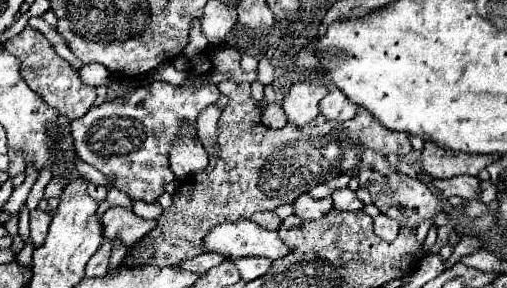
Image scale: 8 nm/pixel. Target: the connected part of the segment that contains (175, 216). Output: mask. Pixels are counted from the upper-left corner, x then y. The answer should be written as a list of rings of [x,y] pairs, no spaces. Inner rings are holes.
[[[226,81],[218,87],[230,97],[218,121],[218,153],[210,155],[206,169],[190,175],[186,183],[180,181],[172,197],[172,205],[162,211],[156,229],[132,249],[140,265],[180,265],[182,261],[202,255],[202,241],[214,225],[238,221],[240,217],[252,217],[256,211],[274,211],[284,203],[294,203],[294,199],[310,187],[352,171],[358,165],[356,145],[362,149],[376,149],[382,155],[410,153],[406,133],[386,129],[362,107],[356,113],[364,115],[362,127],[324,121],[320,117],[304,127],[286,123],[284,129],[264,129],[262,125],[252,125],[248,119],[244,123],[244,111],[256,111],[248,81]]]

